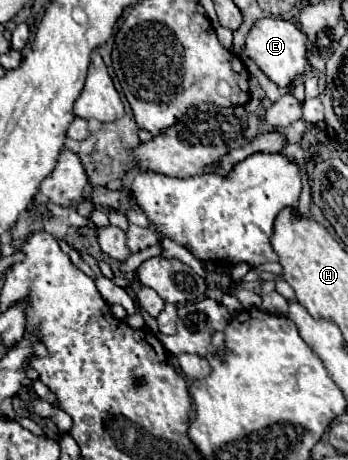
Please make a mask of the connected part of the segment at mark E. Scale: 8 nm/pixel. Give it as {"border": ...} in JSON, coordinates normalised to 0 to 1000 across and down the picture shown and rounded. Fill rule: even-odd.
{"border":[[[787,37],[747,41],[730,54],[730,63],[713,72],[707,107],[701,115],[690,115],[690,124],[730,128],[741,146],[810,193],[839,185],[862,163],[891,154],[885,128],[879,128],[879,72],[822,41],[787,41]]]}

